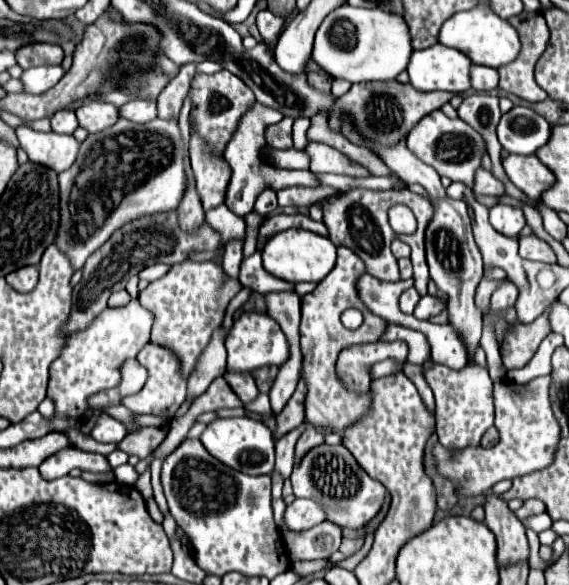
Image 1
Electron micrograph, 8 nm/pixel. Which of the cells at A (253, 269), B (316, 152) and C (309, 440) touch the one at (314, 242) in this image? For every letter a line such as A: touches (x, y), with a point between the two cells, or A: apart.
A: touches (270, 273)
B: apart
C: apart

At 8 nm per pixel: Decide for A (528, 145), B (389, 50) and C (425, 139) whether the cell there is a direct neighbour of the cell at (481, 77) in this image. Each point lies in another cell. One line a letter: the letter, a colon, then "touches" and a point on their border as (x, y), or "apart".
A: apart
B: apart
C: apart

